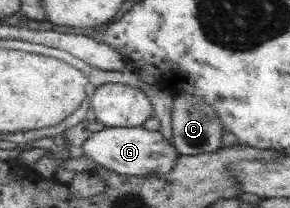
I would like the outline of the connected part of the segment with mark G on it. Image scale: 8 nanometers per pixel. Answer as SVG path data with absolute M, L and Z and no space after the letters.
M107 127L95 133L83 144L86 156L98 165L128 176L148 176L154 173L168 174L179 162L179 150L170 144L160 132L142 127Z

